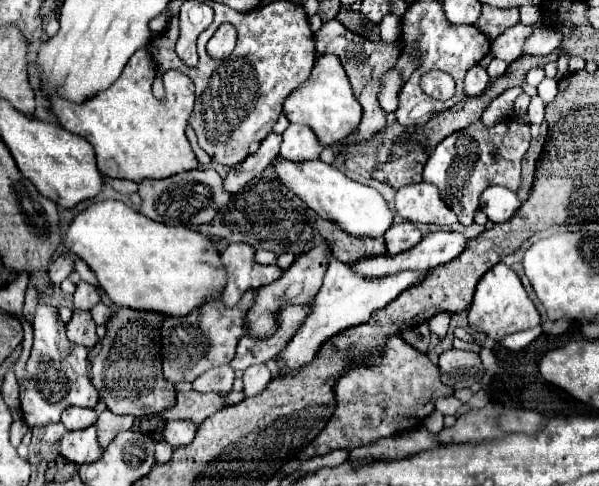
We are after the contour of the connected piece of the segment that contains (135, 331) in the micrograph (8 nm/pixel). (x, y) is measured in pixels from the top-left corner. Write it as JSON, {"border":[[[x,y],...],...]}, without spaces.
{"border":[[[119,308],[115,318],[107,322],[107,334],[89,350],[89,380],[97,388],[99,398],[107,404],[113,414],[131,414],[135,418],[147,414],[159,414],[175,406],[175,388],[163,378],[161,372],[161,322],[163,314],[137,312],[131,308]]]}

